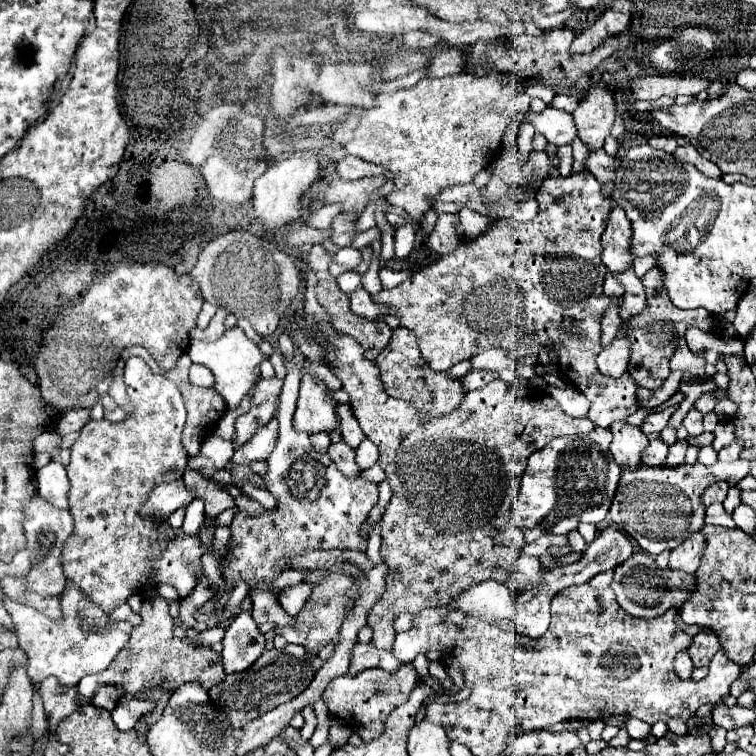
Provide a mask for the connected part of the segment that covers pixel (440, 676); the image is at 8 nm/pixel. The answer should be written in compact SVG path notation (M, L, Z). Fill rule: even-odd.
M429 662L429 672L431 672L433 678L437 678L441 682L441 686L445 686L445 688L453 686L453 682L447 678L447 672L445 672L441 662Z

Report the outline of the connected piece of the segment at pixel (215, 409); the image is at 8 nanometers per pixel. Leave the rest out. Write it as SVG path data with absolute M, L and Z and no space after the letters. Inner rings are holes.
M185 354L173 370L167 372L169 380L179 386L179 392L187 406L187 422L183 430L183 446L189 456L199 454L201 442L211 436L227 412L227 404L223 396L215 388L197 388L189 382L189 366L191 358Z

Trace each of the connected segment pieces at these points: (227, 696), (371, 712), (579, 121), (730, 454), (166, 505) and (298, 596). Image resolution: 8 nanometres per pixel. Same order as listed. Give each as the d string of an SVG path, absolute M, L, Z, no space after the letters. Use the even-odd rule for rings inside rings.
M287 644L283 650L269 646L253 666L249 666L243 672L229 674L225 682L209 690L209 696L217 706L227 708L227 718L231 720L231 724L235 728L241 728L257 720L261 714L277 708L279 704L285 704L299 696L311 684L313 678L315 670L311 668L311 656L303 646Z
M401 664L399 670L395 672L385 672L381 668L371 668L371 670L363 670L357 676L339 676L335 678L323 692L323 702L329 706L331 714L339 720L345 720L351 724L369 724L373 720L377 722L385 722L387 716L401 706L403 702L407 702L407 696L411 694L411 690L419 684L419 676L413 668L413 664Z
M595 82L585 90L585 96L579 102L579 108L573 112L573 118L579 138L589 152L603 148L605 138L615 122L615 100L603 82Z
M735 438L728 446L723 447L718 452L718 459L727 462L733 462L740 458L740 452L744 446L744 440Z
M175 480L169 484L161 484L153 488L147 506L141 510L141 514L153 516L153 518L167 518L171 512L175 512L181 506L191 504L195 498L195 492L189 490L183 480Z
M299 584L299 586L291 586L291 588L285 588L279 596L279 604L283 606L283 610L289 614L289 616L297 616L299 610L305 606L307 598L311 596L311 588L313 584Z

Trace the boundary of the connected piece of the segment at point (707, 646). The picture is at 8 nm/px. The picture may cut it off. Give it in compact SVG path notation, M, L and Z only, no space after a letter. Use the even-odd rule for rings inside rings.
M705 630L705 632L695 634L693 642L689 646L689 654L691 654L691 660L693 660L695 668L709 666L709 662L715 656L717 650L719 650L719 642L717 642L717 636L713 632Z

